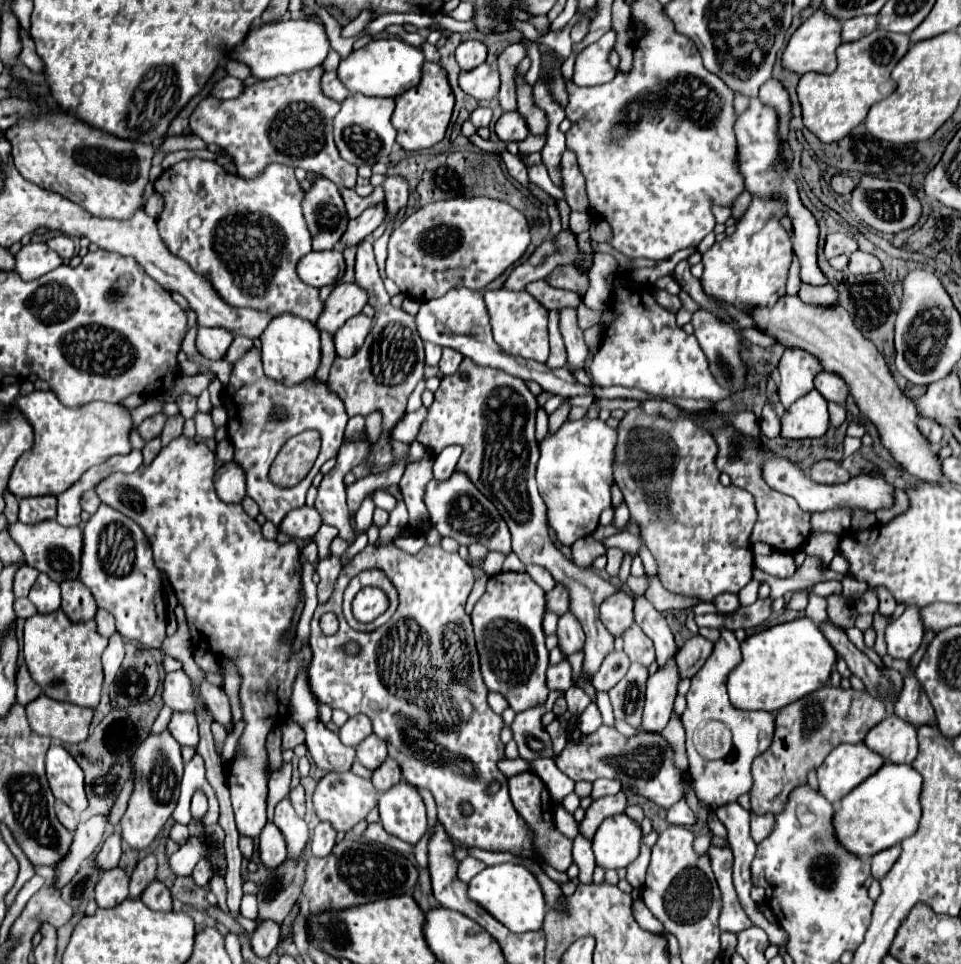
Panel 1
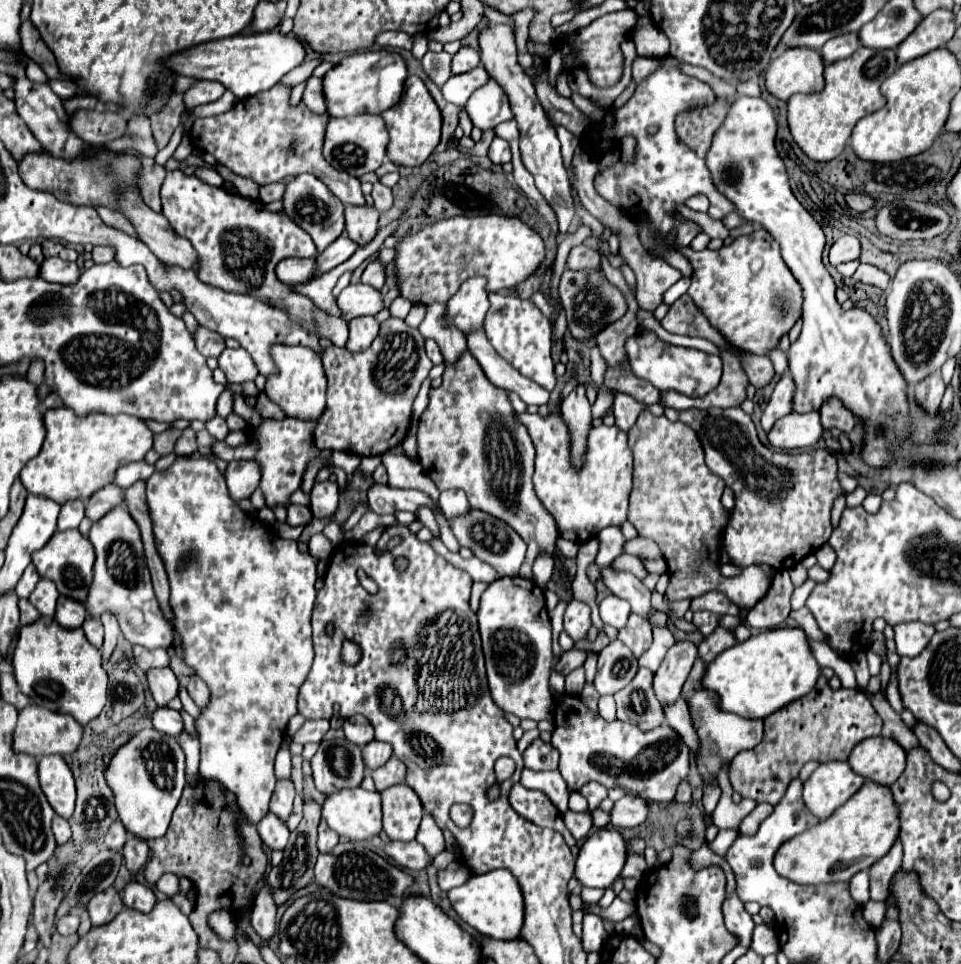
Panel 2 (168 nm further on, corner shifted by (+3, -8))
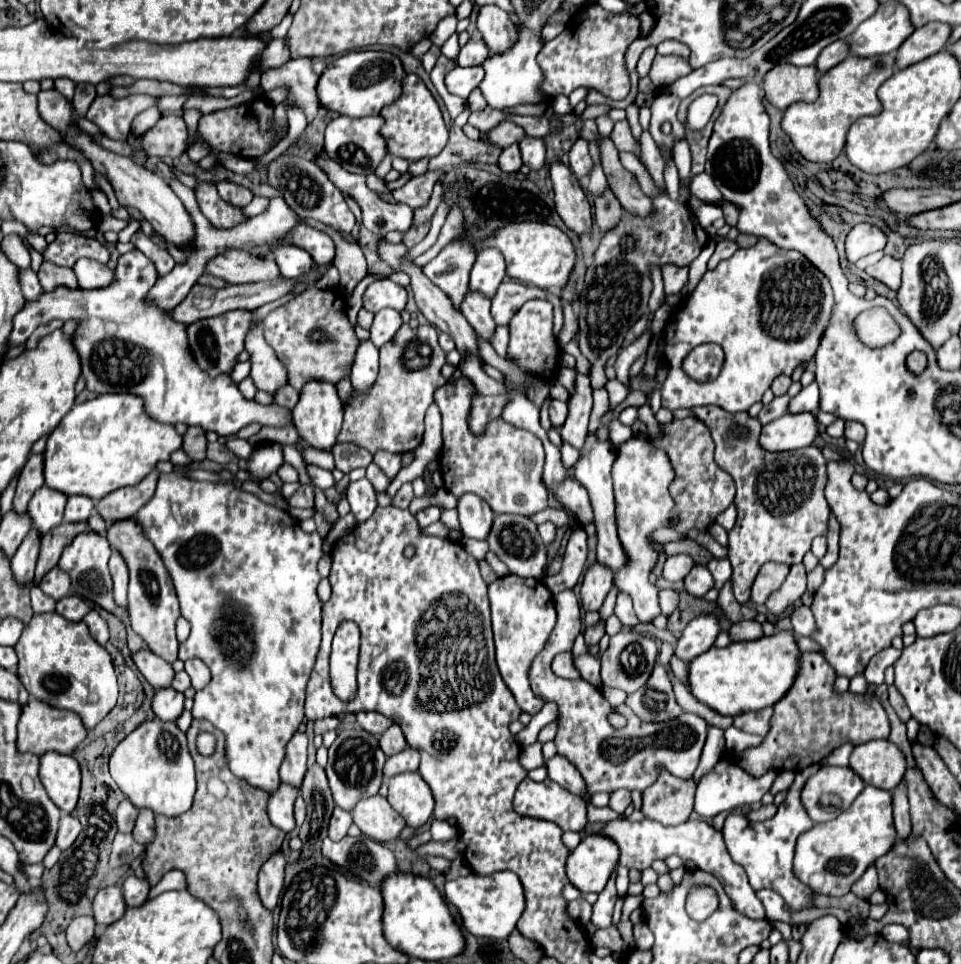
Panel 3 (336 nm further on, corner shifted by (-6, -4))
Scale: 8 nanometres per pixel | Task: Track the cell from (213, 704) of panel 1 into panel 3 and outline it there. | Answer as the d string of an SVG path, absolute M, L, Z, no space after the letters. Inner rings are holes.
M188 659L188 661L186 661L186 673L190 675L192 687L194 687L196 691L204 689L204 685L210 683L210 669L208 669L206 663L200 661L200 659Z

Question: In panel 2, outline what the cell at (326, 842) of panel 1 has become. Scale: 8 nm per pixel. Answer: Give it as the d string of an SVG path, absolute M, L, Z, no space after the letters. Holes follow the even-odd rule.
M321 821L321 825L319 825L319 841L317 841L319 853L329 853L329 851L337 845L337 839L339 839L339 835L333 833L333 831L325 825L325 821Z

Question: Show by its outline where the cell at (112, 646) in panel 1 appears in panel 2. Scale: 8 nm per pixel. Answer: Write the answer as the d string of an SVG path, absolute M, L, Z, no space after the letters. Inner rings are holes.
M101 615L101 621L103 621L103 627L105 627L105 641L103 641L103 661L107 663L111 653L115 651L117 647L117 639L119 639L119 625L115 621L113 615Z

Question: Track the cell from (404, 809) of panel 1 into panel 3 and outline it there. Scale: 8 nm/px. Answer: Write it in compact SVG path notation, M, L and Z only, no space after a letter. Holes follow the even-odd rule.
M420 773L390 777L388 801L402 817L406 817L410 827L422 827L434 813L432 791Z

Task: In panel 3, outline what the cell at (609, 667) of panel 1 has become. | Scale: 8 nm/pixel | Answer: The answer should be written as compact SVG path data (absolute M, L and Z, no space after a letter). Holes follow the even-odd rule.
M622 629L620 633L610 637L608 649L602 653L602 683L608 687L622 689L624 693L634 693L646 685L656 665L656 657L658 657L658 647L652 637Z

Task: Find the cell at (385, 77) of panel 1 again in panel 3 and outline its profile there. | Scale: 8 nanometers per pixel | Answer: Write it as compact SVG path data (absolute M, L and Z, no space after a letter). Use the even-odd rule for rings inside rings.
M352 51L328 63L318 79L316 93L324 109L336 111L348 117L378 115L382 107L394 103L400 97L400 83L404 79L402 63L396 55L384 51Z

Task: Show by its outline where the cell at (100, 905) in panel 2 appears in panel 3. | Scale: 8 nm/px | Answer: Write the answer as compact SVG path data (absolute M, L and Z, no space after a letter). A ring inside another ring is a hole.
M104 887L96 893L92 903L92 913L98 925L104 925L104 927L112 925L124 915L124 911L126 911L126 903L120 887Z

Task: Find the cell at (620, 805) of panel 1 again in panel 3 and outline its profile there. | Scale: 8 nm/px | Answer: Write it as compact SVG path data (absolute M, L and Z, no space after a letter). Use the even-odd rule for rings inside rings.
M660 767L658 781L644 791L642 811L648 819L654 819L662 825L680 825L688 821L694 809L696 781L680 779Z

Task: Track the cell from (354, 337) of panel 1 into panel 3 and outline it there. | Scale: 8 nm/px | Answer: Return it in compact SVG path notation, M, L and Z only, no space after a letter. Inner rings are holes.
M382 309L376 313L374 323L370 327L370 339L376 347L384 345L394 337L394 333L402 327L402 315L396 309Z

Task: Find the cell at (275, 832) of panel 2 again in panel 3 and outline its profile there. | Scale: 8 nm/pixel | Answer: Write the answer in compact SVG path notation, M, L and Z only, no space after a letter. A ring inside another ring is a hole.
M280 783L280 787L276 791L270 793L268 799L268 817L272 821L272 825L280 827L282 831L292 831L296 827L294 823L294 801L298 797L298 789L294 785L288 783Z

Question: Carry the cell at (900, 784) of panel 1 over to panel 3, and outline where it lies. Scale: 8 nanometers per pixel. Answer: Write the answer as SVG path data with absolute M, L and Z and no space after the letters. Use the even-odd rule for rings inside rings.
M864 787L862 793L854 799L854 803L834 821L814 825L810 831L798 837L794 875L798 875L798 879L804 881L816 893L842 897L878 857L888 853L894 841L896 829L892 821L890 791Z

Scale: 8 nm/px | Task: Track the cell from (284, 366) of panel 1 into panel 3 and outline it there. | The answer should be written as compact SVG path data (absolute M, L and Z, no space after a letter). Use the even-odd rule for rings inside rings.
M318 381L306 383L306 389L302 389L302 393L300 393L298 405L292 409L292 419L300 433L300 439L306 441L310 447L314 447L318 451L328 451L328 453L332 451L332 447L336 445L336 439L340 435L342 417L344 417L344 407L340 403L336 387L318 383Z

